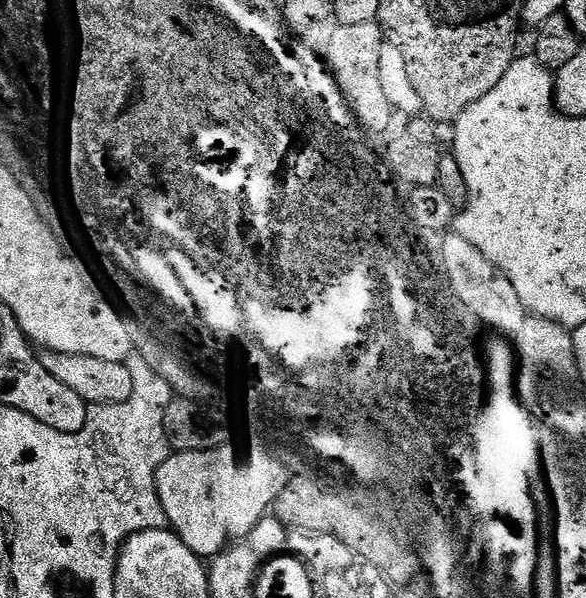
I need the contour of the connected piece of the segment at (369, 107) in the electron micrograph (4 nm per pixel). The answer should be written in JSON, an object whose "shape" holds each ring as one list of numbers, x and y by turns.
{"shape":[[376,21,370,23,354,23,353,25,335,26,332,42,324,49,323,60,332,77,338,83,348,108,356,116,356,121,365,134,387,134,391,127,391,115,394,112,390,99,386,99,386,91,382,91,382,47,386,44,383,29]]}

